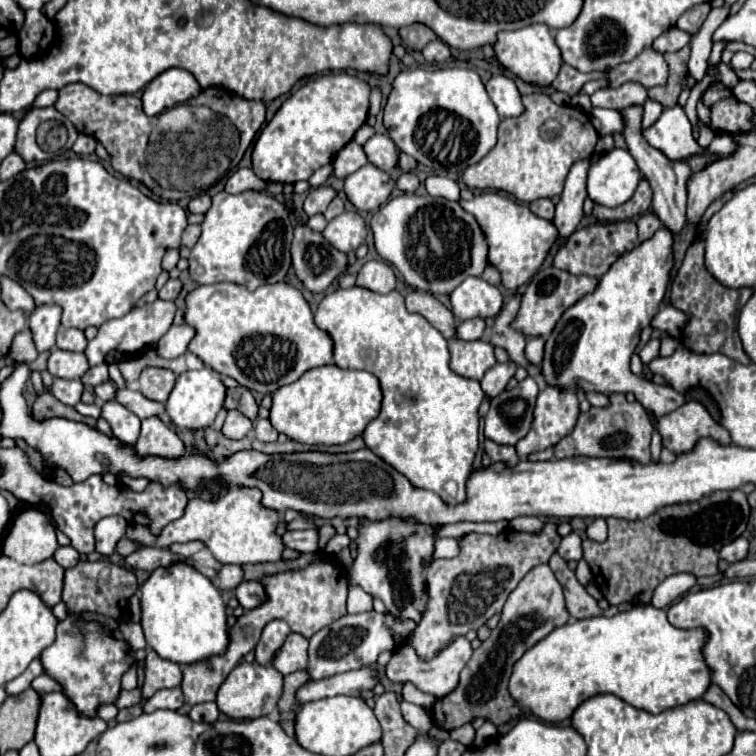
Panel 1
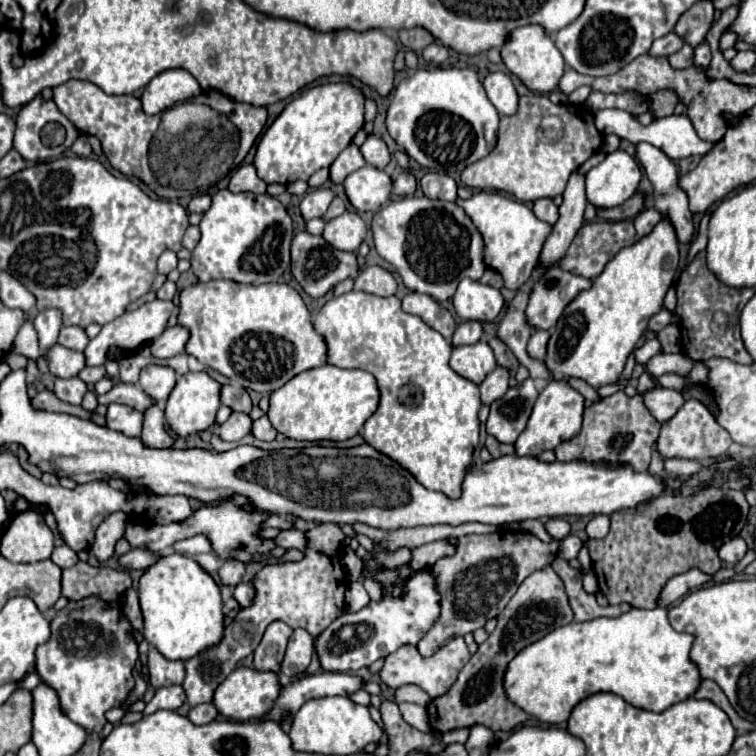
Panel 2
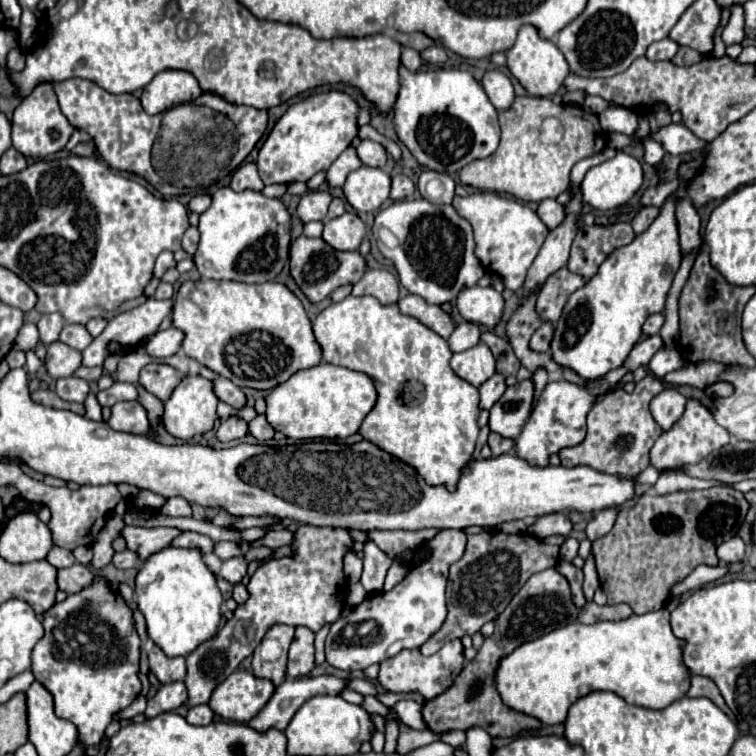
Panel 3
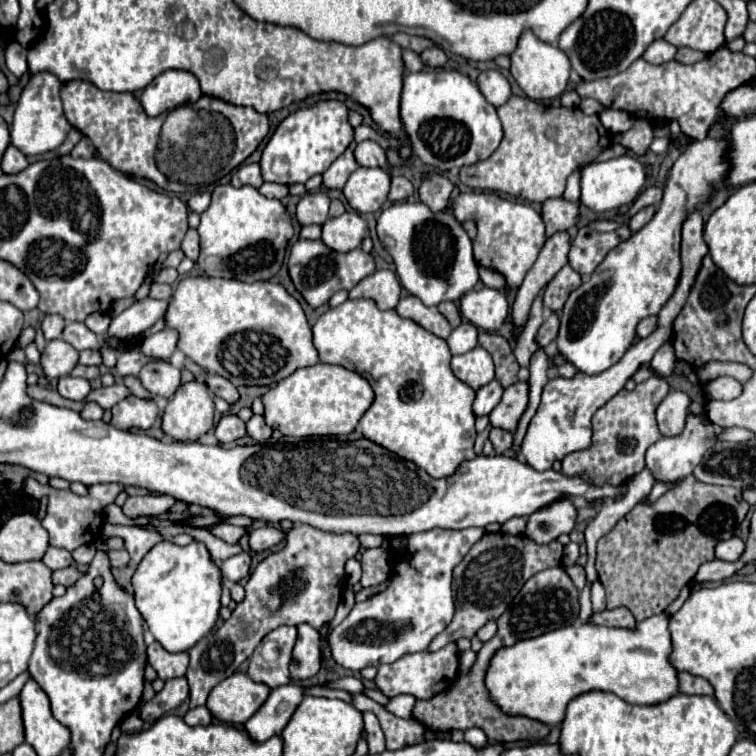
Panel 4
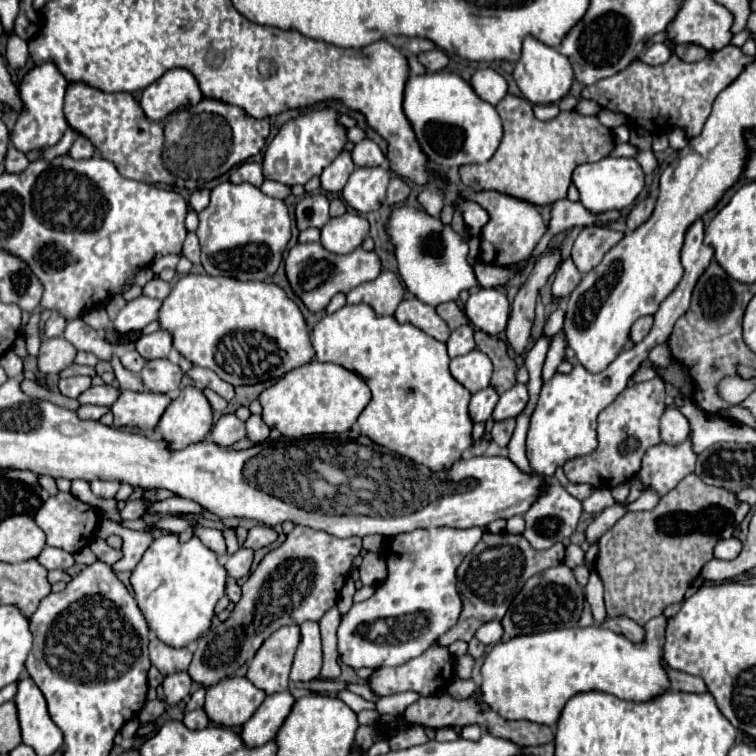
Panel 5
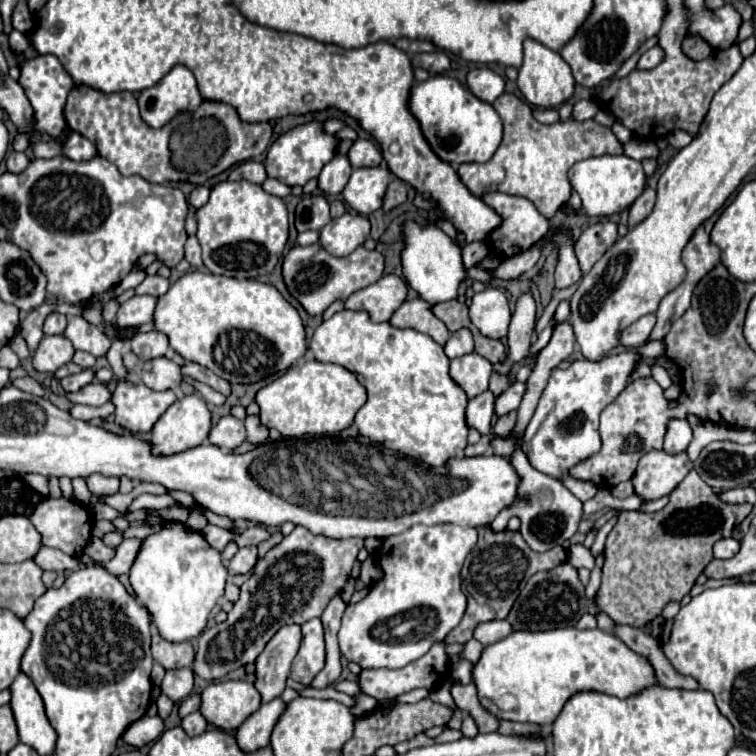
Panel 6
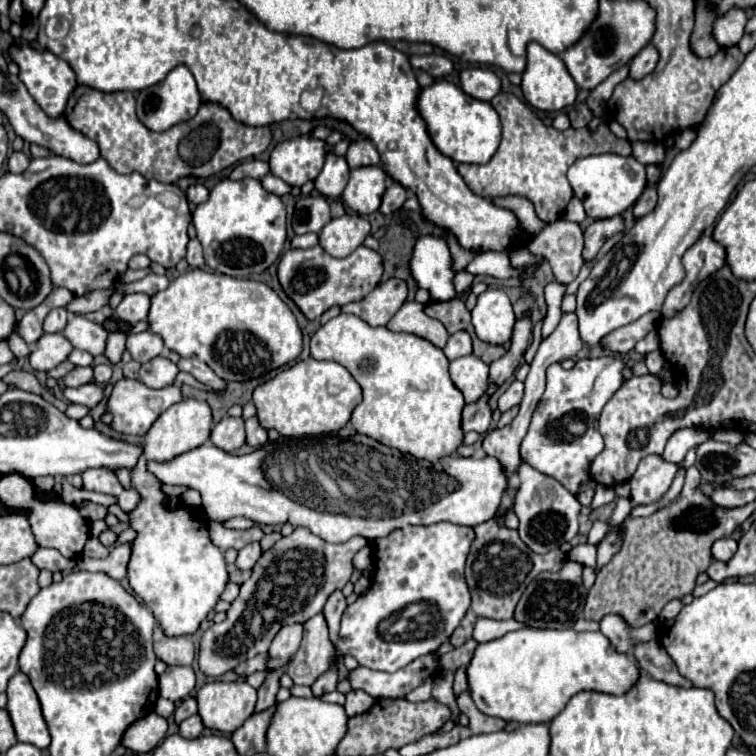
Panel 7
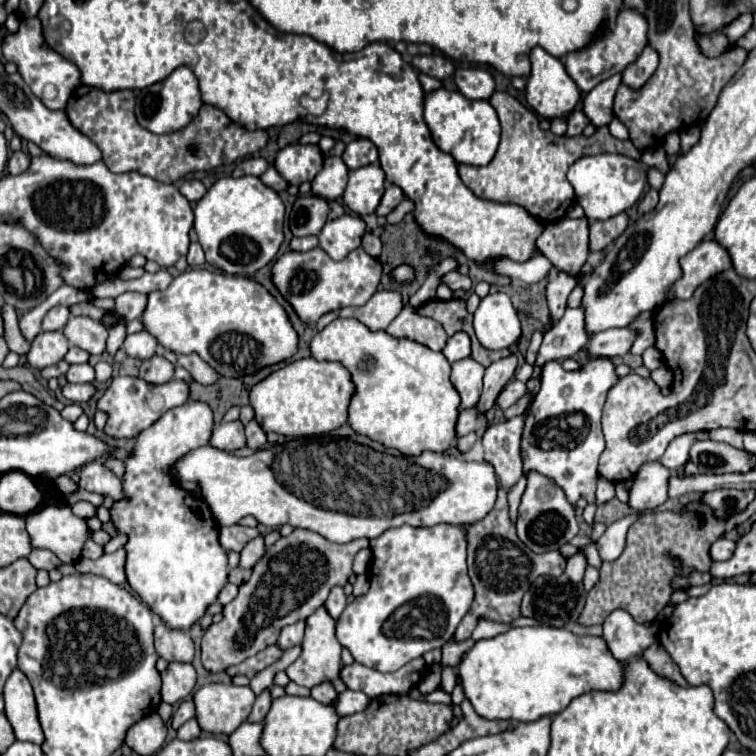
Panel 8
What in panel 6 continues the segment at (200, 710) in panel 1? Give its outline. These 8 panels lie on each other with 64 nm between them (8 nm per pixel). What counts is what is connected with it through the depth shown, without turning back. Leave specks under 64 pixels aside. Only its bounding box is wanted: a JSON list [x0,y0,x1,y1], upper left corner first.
[182,712,208,736]

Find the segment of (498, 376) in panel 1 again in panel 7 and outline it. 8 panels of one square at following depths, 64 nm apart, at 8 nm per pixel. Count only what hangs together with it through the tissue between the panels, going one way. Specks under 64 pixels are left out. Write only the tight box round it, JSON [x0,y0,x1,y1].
[462,396,492,434]

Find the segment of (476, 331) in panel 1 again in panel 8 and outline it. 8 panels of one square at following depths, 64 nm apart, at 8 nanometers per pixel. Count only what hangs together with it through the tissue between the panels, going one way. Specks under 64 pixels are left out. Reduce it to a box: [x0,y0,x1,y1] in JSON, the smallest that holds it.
[442,332,470,364]

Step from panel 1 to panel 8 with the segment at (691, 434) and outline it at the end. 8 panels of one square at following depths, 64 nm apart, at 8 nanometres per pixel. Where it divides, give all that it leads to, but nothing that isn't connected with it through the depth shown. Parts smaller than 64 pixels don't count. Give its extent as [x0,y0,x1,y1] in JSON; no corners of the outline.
[630,462,668,512]

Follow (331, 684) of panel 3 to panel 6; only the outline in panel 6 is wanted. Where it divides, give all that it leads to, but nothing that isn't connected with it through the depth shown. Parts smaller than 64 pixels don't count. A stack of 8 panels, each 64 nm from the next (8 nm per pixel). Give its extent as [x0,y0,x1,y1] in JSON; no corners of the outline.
[236,698,286,754]

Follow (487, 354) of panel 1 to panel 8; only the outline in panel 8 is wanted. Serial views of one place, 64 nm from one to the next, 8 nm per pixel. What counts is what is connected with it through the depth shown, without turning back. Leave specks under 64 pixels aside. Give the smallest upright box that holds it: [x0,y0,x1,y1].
[450,358,484,412]

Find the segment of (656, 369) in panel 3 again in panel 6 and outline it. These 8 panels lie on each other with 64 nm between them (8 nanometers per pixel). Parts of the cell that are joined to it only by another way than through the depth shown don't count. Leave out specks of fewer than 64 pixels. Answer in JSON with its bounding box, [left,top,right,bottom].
[636,340,664,360]

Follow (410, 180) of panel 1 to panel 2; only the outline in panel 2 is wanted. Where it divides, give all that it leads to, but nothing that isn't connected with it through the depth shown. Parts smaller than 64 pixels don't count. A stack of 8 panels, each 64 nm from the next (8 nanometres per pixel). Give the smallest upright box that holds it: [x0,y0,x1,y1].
[392,172,416,196]

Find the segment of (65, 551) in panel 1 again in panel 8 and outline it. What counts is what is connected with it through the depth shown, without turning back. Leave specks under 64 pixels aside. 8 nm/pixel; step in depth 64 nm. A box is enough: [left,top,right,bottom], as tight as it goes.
[28,550,60,570]

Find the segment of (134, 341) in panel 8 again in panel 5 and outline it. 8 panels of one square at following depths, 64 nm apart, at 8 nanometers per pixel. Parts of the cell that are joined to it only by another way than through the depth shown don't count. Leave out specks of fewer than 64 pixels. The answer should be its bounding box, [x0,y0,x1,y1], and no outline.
[136,330,172,360]

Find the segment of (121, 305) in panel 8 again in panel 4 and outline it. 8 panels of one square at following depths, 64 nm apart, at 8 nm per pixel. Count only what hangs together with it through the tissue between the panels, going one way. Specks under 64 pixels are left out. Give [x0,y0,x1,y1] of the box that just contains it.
[110,298,168,340]

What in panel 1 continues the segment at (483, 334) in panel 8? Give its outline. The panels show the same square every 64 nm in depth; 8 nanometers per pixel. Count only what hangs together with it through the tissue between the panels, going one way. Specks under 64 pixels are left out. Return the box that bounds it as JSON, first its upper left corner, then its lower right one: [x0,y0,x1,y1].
[450,276,502,320]

